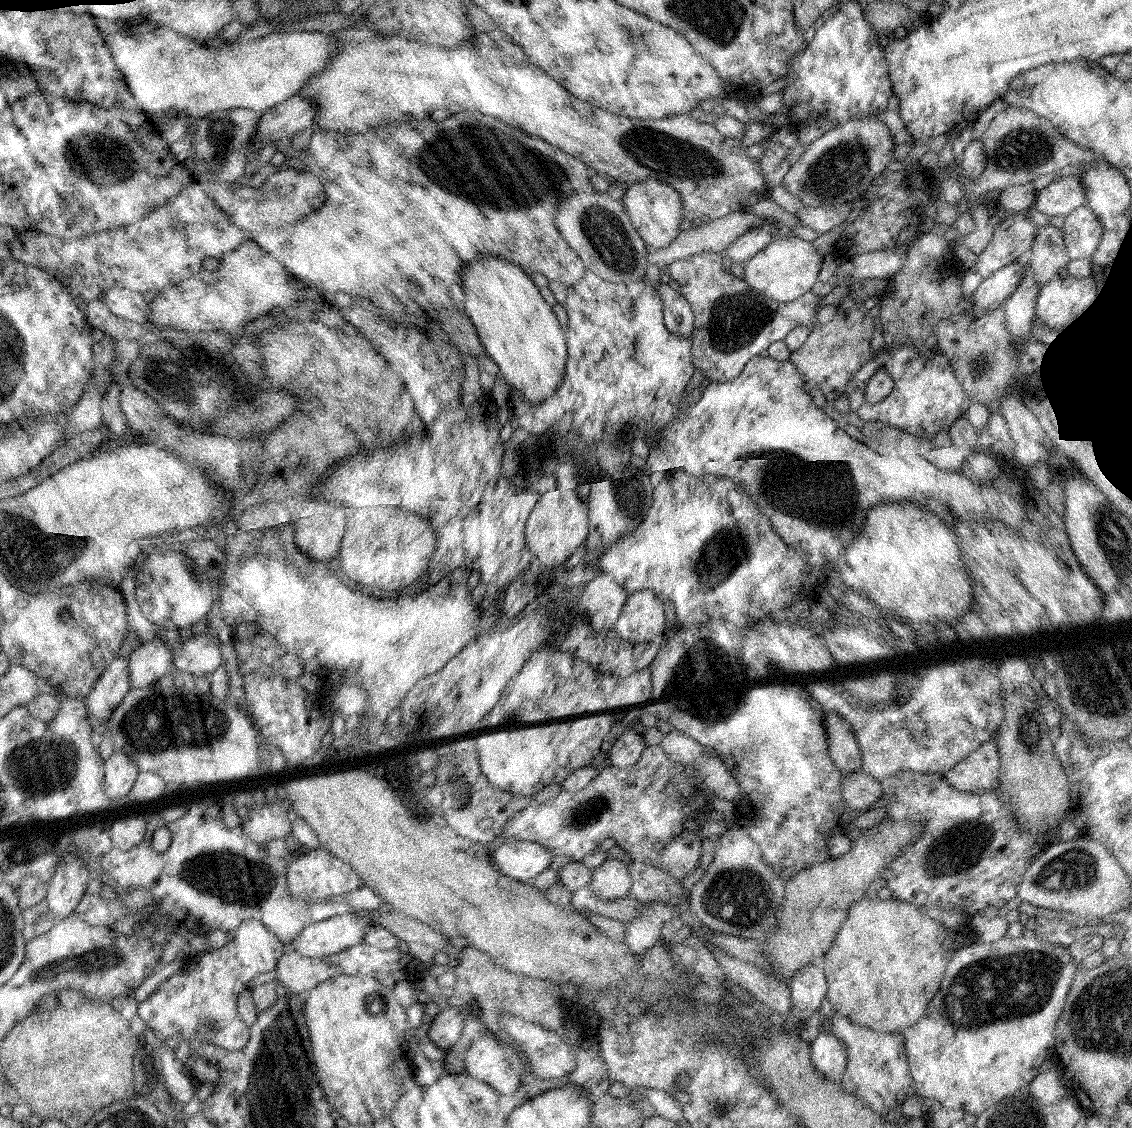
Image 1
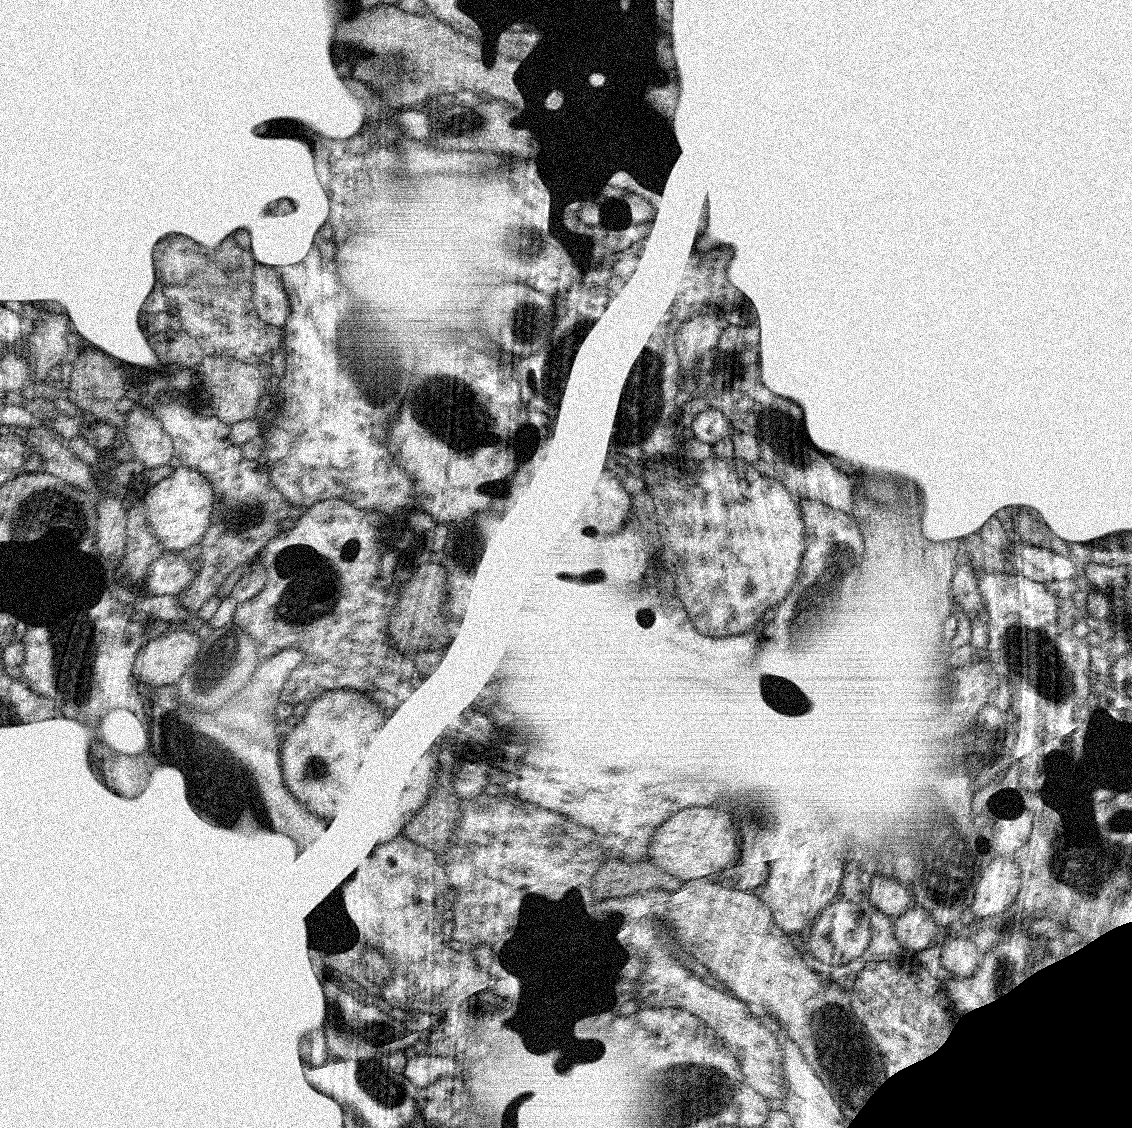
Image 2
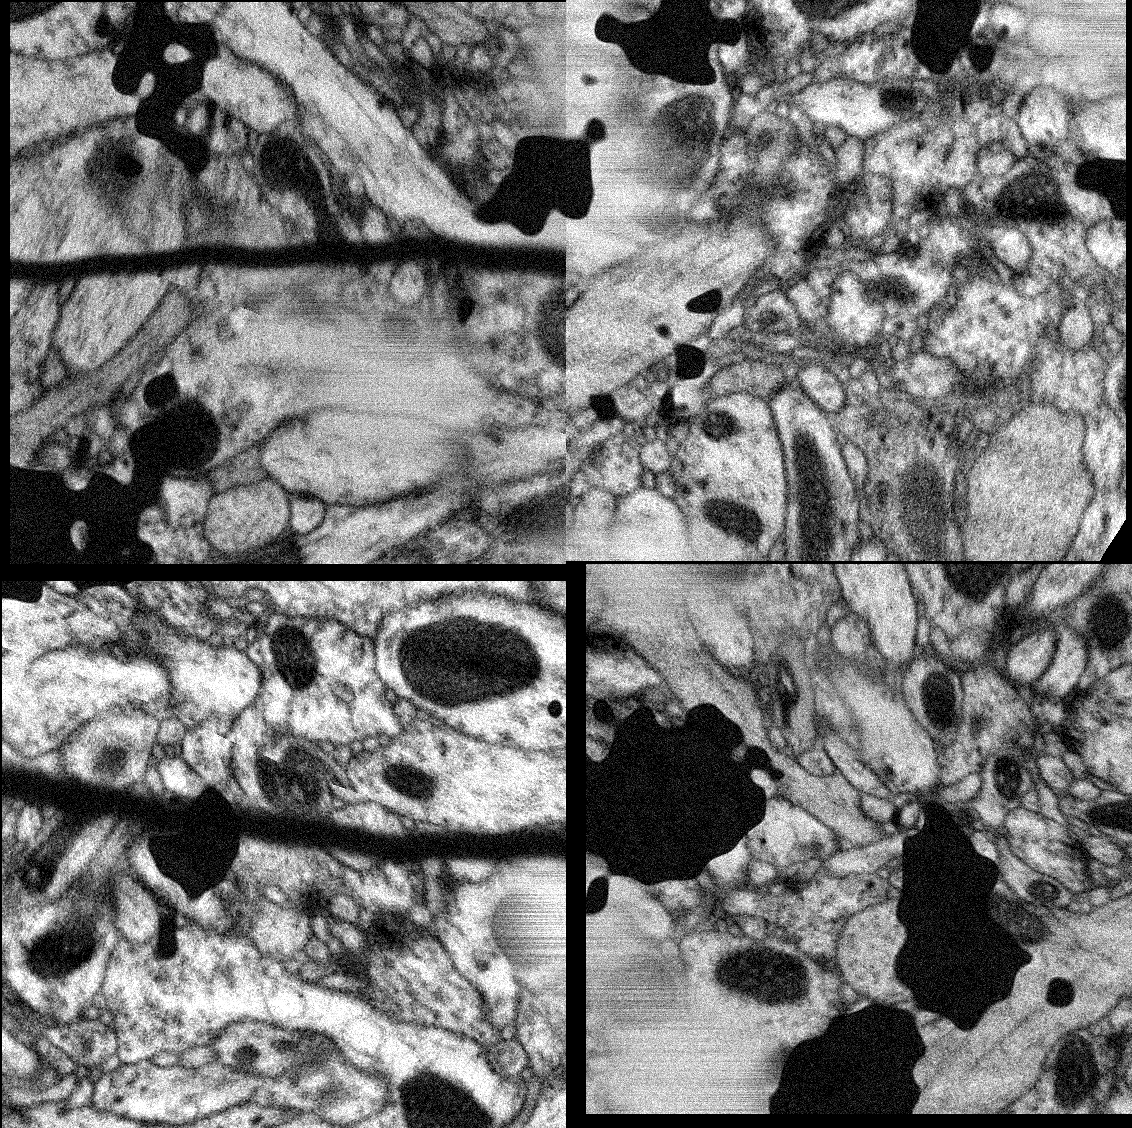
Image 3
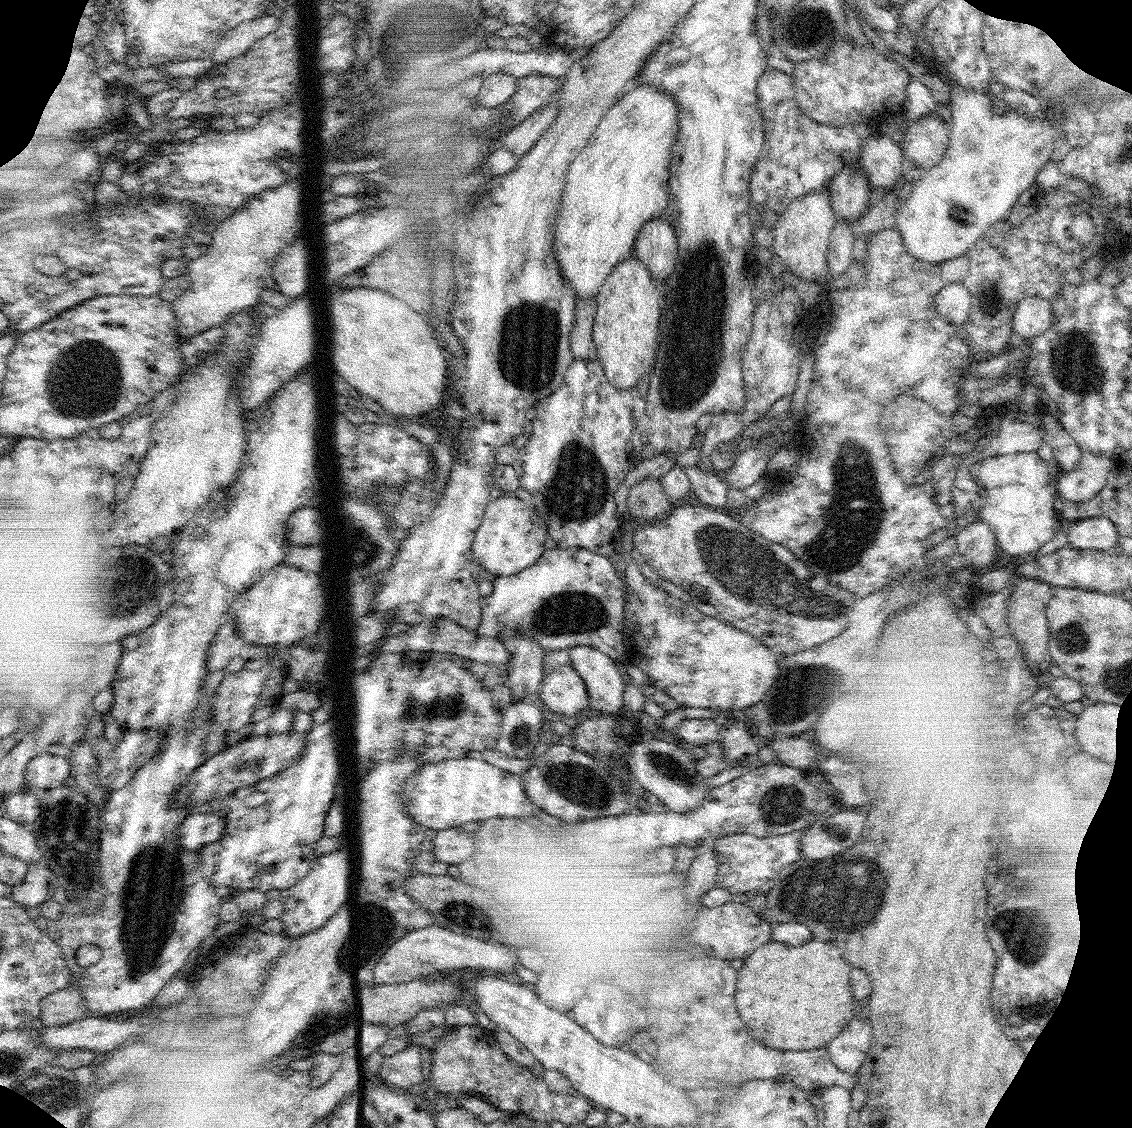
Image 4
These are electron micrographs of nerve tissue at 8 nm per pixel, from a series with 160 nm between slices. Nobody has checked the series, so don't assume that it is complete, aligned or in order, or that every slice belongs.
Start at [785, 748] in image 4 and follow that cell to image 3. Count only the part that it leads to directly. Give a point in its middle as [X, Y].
[1101, 849]

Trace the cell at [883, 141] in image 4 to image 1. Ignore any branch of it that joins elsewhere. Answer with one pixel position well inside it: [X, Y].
[149, 663]

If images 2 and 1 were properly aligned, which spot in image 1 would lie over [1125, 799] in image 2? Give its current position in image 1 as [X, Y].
[100, 851]

